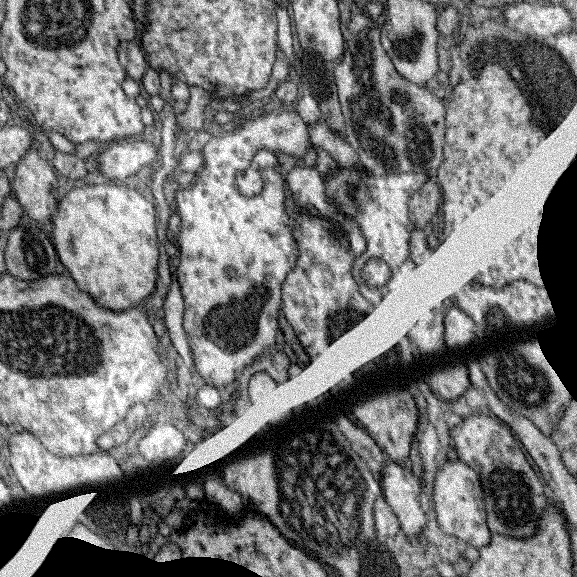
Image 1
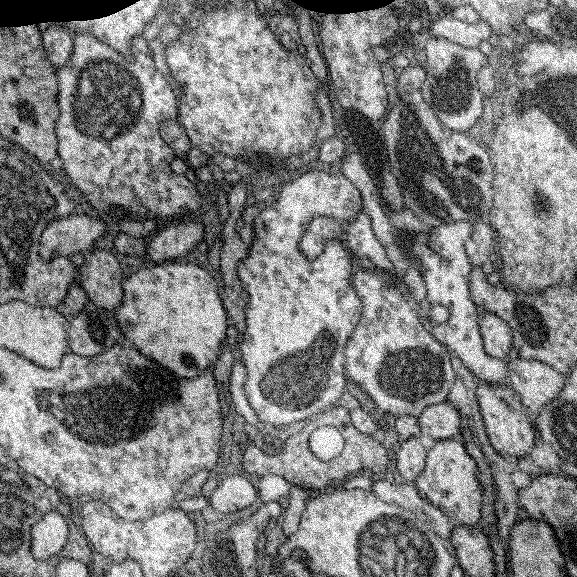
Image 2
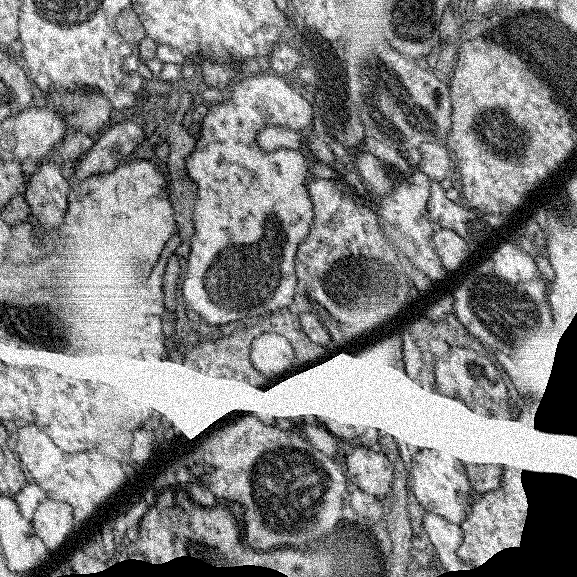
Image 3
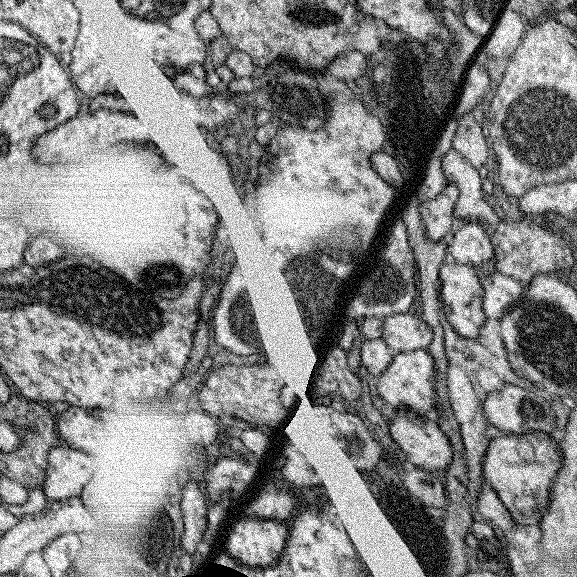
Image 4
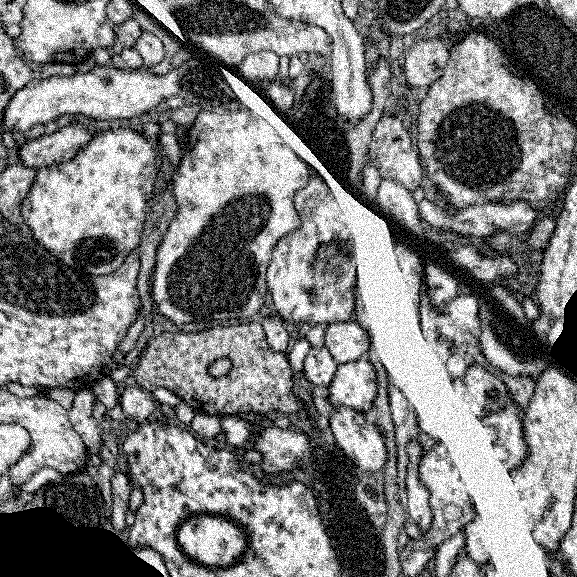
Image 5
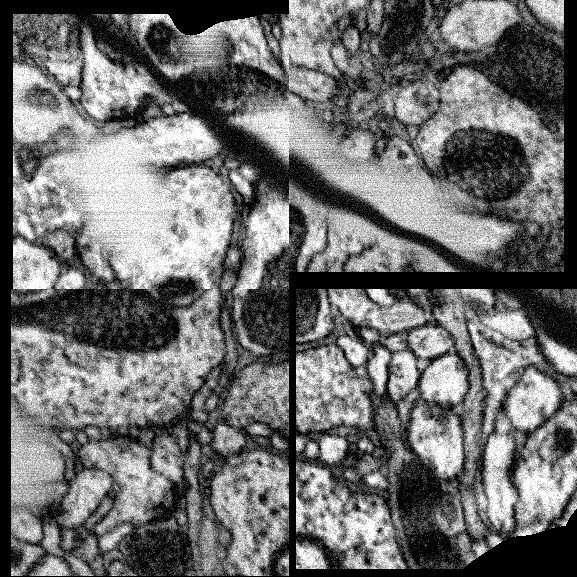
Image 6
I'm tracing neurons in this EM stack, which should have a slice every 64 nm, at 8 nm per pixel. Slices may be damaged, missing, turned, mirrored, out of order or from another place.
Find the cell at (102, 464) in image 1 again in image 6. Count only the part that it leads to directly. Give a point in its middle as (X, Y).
(144, 496)

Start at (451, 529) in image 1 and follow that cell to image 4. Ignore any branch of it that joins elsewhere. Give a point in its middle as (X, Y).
(524, 486)

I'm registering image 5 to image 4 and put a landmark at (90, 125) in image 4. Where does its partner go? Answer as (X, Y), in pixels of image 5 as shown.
(35, 97)

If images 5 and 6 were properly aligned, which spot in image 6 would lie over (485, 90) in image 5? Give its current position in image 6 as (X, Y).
(482, 115)

